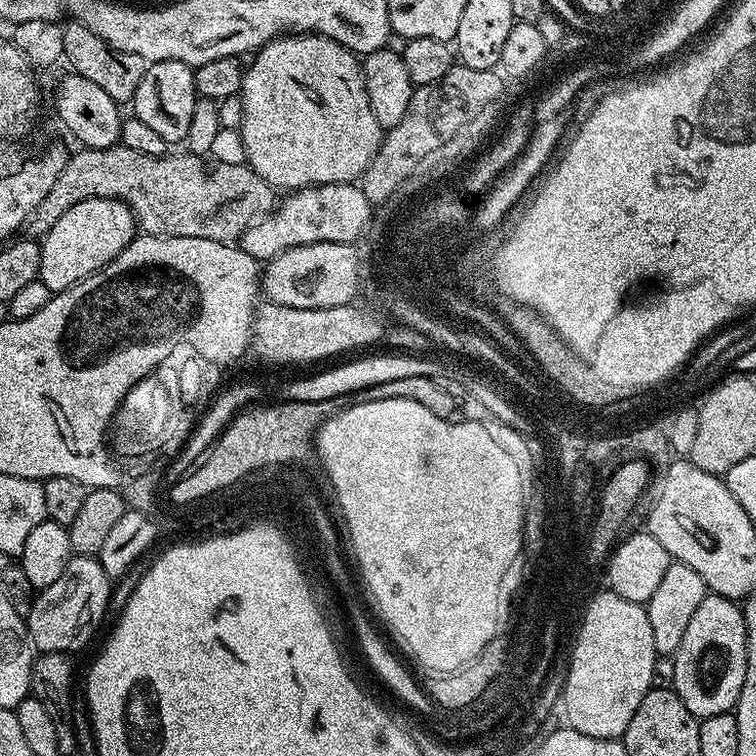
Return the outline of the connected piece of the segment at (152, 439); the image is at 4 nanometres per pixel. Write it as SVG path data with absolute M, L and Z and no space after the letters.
M170 364L157 367L127 392L110 429L110 444L115 455L140 458L152 454L170 443L179 433L185 435L188 426L188 408L182 402L176 368Z

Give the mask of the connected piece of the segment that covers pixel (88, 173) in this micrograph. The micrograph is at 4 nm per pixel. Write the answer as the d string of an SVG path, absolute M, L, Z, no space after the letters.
M117 142L111 148L81 147L80 152L73 151L69 155L66 166L62 166L62 174L58 174L50 194L38 204L38 210L30 217L26 225L29 237L43 238L78 202L86 198L110 198L120 200L132 211L136 219L137 229L149 236L165 236L166 238L210 238L225 242L239 241L240 235L256 223L262 216L268 215L274 207L274 189L258 175L247 163L219 164L209 162L205 157L183 154L184 156L151 156L150 154L136 153L126 145Z

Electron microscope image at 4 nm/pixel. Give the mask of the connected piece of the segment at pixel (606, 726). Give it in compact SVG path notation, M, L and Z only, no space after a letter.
M599 596L587 616L584 636L578 640L576 666L570 667L568 680L564 684L562 707L568 715L567 723L574 730L590 734L590 738L620 740L626 726L630 726L630 718L634 718L634 710L638 710L642 698L646 698L648 689L654 684L658 655L654 646L654 630L650 630L648 609L643 603L627 605L623 600L617 600L616 596Z

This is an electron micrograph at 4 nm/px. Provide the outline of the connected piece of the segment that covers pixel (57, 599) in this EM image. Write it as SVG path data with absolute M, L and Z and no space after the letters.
M73 555L66 562L66 570L50 586L39 589L35 593L36 601L32 609L26 612L28 638L37 653L76 651L91 638L104 616L108 612L114 589L113 581L102 570L96 556Z

